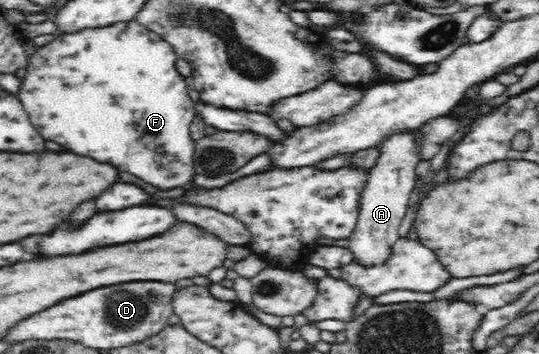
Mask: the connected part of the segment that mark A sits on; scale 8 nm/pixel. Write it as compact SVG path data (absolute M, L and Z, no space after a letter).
M400 131L399 133L391 134L387 136L381 143L377 144L377 151L379 151L379 156L377 156L376 164L371 167L370 176L368 177L368 182L366 183L366 187L362 192L362 196L359 200L359 216L357 216L357 224L355 224L354 232L349 236L349 245L348 247L351 249L354 260L358 264L363 264L363 267L375 267L379 264L384 264L387 261L387 258L391 256L391 246L395 245L400 240L400 234L398 233L399 228L402 226L402 220L405 216L405 211L407 211L407 202L409 202L409 194L412 193L413 186L416 186L416 174L415 169L416 166L422 161L420 157L420 146L415 141L416 132L404 132Z

